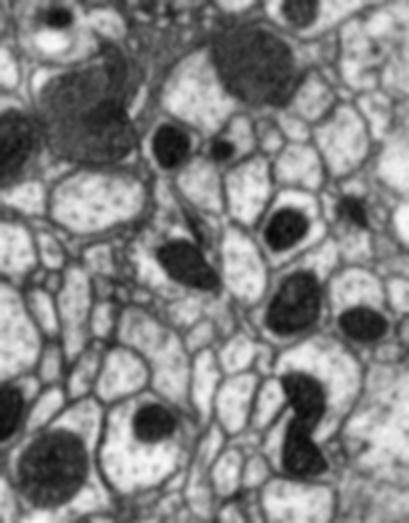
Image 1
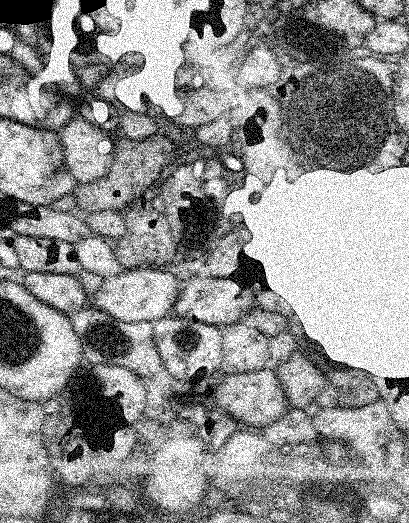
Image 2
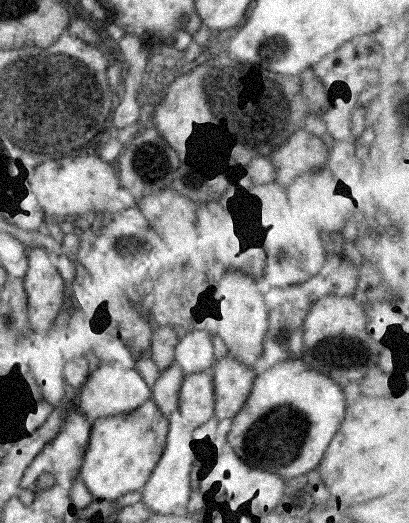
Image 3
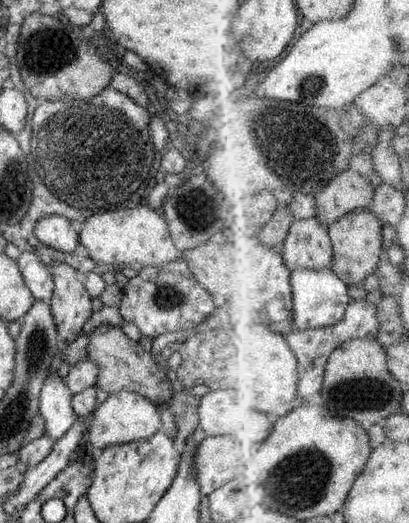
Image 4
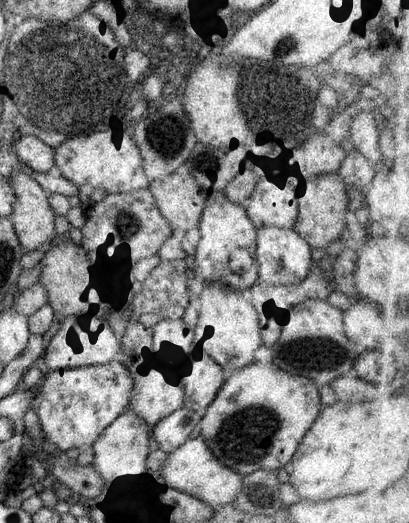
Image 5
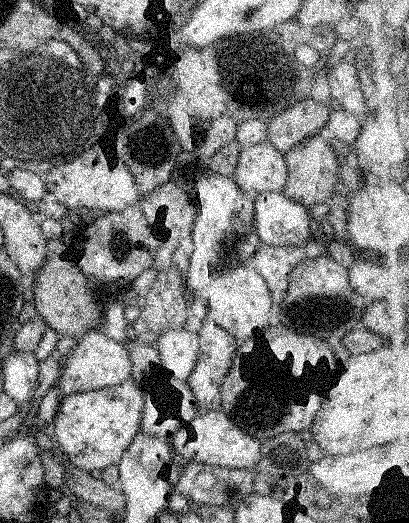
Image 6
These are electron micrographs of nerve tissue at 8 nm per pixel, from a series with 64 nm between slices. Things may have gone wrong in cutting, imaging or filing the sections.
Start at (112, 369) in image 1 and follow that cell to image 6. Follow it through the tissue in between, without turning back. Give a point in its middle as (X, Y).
(98, 363)

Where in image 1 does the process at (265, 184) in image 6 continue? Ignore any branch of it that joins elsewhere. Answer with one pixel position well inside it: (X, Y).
(299, 164)

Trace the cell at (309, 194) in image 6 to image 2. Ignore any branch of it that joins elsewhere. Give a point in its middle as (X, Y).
(257, 398)

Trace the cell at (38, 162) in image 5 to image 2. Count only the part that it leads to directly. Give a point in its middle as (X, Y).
(260, 69)

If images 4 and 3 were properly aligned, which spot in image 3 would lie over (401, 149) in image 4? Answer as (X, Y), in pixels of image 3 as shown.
(358, 116)

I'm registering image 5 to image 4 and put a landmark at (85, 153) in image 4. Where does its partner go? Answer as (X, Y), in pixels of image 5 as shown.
(59, 74)

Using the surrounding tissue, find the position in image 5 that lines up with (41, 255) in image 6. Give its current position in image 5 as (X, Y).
(47, 228)

